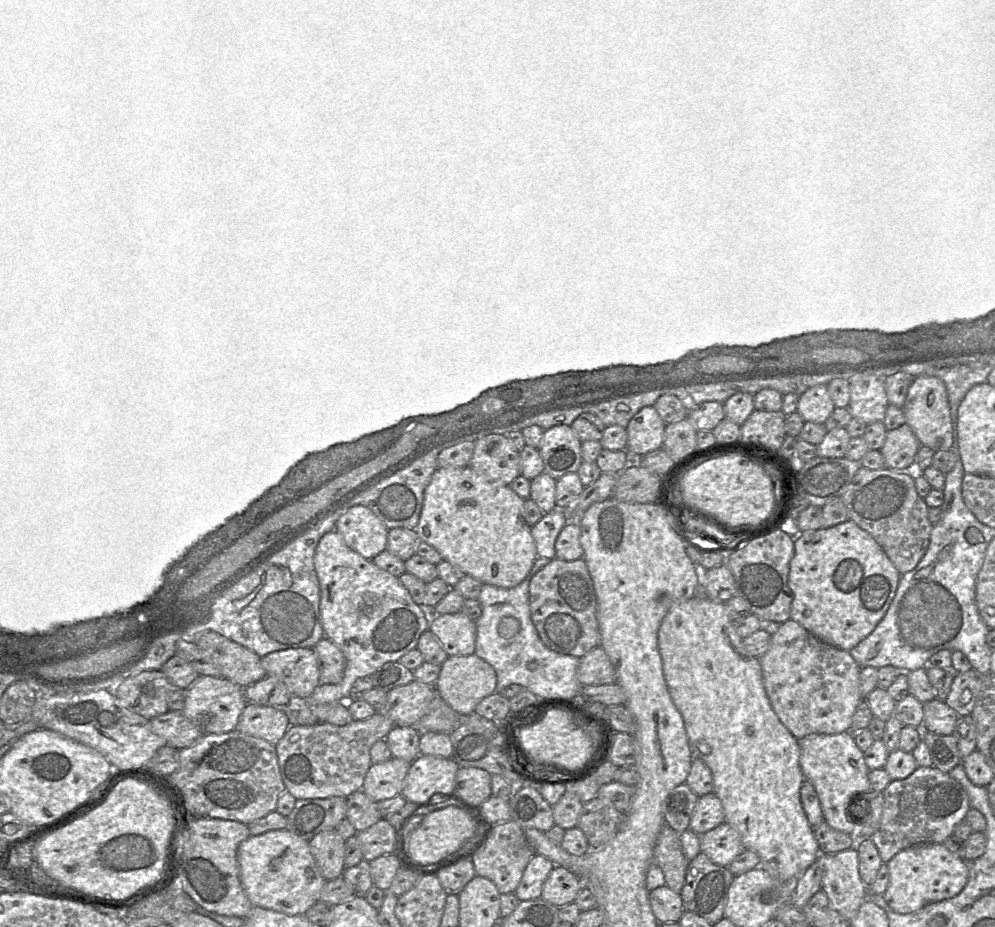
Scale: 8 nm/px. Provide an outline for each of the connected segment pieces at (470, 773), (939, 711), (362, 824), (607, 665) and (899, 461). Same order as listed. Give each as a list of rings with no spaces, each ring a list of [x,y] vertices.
[[[459,767],[454,792],[469,806],[478,809],[492,796],[491,774],[477,767]]]
[[[933,699],[923,703],[923,711],[922,731],[939,735],[951,735],[954,732],[959,715],[945,701]]]
[[[362,790],[350,794],[346,800],[346,819],[357,832],[363,831],[383,819],[377,802],[371,800]]]
[[[597,646],[580,658],[577,679],[582,685],[616,683],[616,671],[602,647]]]
[[[906,423],[887,431],[884,444],[880,449],[885,466],[895,470],[911,471],[920,445],[915,433]]]

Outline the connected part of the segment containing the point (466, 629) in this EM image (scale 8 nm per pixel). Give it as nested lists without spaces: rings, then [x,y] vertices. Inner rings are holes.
[[[462,612],[432,615],[429,631],[438,639],[448,656],[472,655],[475,652],[476,624]]]

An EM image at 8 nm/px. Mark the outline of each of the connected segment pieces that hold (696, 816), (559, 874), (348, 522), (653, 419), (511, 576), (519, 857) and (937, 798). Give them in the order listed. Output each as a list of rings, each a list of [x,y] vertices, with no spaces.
[[[713,793],[699,797],[691,815],[689,830],[702,835],[724,823],[725,815],[722,803]]]
[[[555,865],[544,882],[541,898],[557,907],[563,906],[574,902],[583,886],[577,875]]]
[[[367,507],[350,508],[338,519],[335,530],[350,549],[367,560],[387,550],[389,529]]]
[[[655,407],[641,409],[626,427],[627,451],[632,458],[661,449],[667,424],[660,417]]]
[[[471,467],[439,468],[434,472],[424,492],[424,502],[416,533],[420,539],[463,572],[484,585],[513,588],[519,585],[538,557],[531,527],[524,517],[524,501],[509,485],[493,481]]]
[[[508,820],[497,823],[487,830],[482,843],[473,852],[471,859],[478,876],[491,880],[500,894],[507,894],[516,891],[524,870],[534,854],[524,829],[513,820]]]
[[[934,766],[920,767],[907,778],[892,780],[882,791],[884,798],[883,812],[878,829],[871,840],[876,845],[883,863],[889,862],[898,852],[920,844],[942,844],[953,834],[955,826],[963,821],[970,809],[968,795],[959,782]]]

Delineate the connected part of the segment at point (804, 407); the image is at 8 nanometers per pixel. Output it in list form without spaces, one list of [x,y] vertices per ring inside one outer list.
[[[827,385],[814,386],[799,396],[797,412],[805,422],[824,424],[834,409]]]

